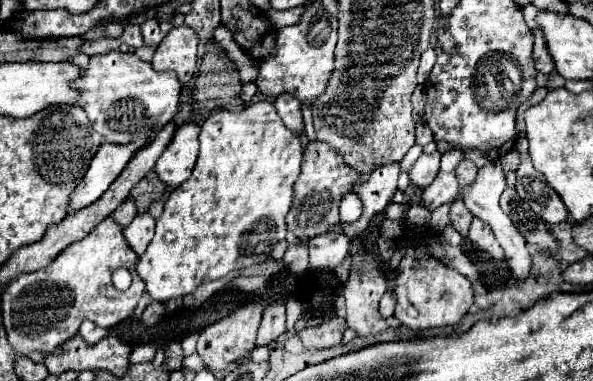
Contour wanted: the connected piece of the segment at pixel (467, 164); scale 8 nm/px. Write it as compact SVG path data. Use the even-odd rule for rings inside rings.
M463 159L457 167L457 179L459 179L459 195L465 187L469 187L471 183L475 183L475 175L477 175L477 167L473 161Z

